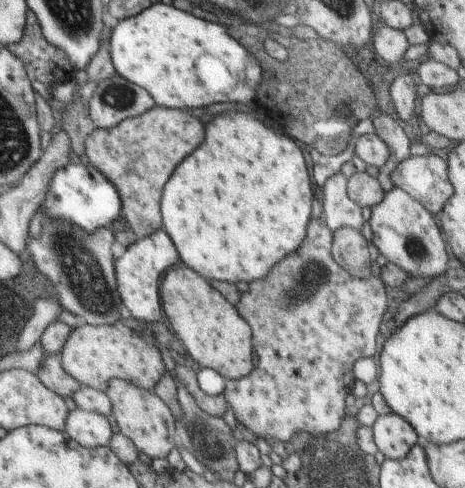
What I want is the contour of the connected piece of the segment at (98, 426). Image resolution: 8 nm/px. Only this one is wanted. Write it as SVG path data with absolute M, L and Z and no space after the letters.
M80 408L69 411L64 431L85 448L109 447L113 435L106 416Z

